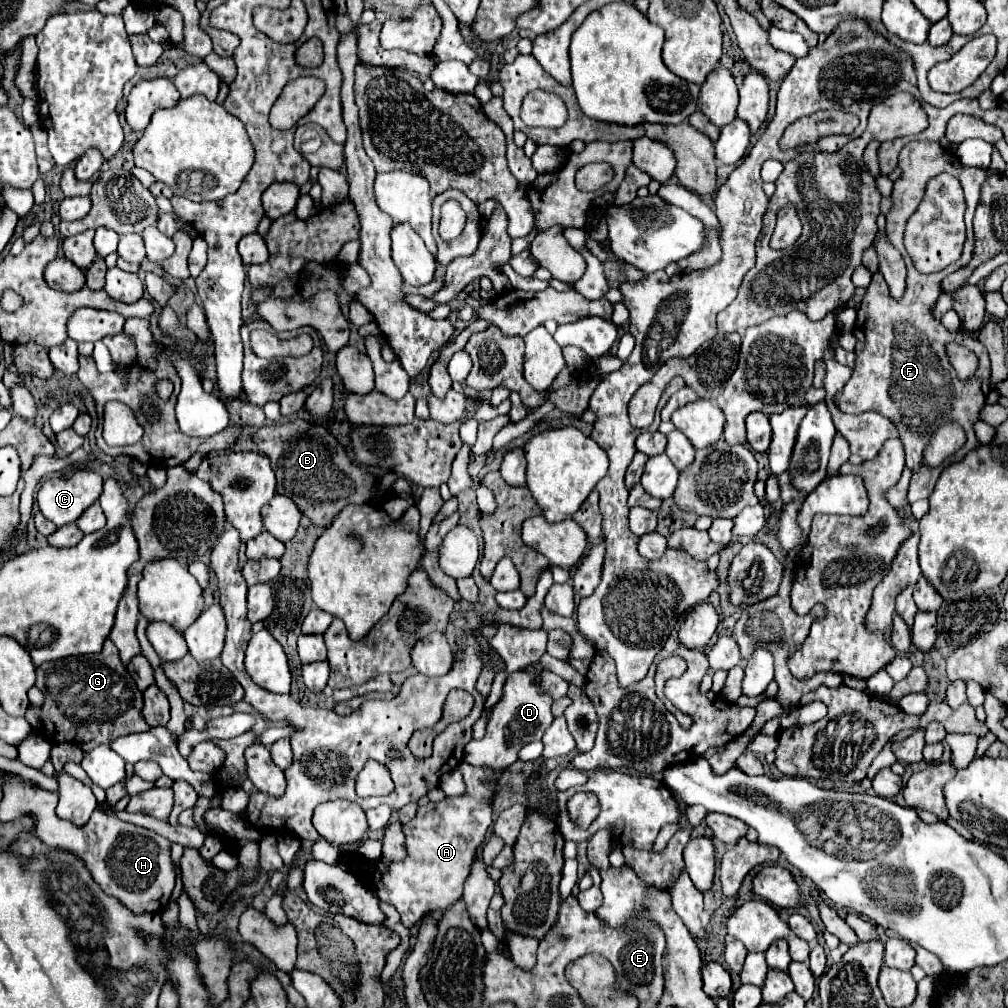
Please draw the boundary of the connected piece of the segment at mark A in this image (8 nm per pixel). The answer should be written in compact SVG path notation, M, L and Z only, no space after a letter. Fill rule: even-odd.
M462 762L458 770L466 782L466 794L458 798L446 798L442 802L430 802L420 806L414 820L410 820L402 830L406 836L408 854L400 862L384 862L382 858L366 860L360 858L360 868L366 872L366 864L372 868L370 872L370 888L374 894L392 904L402 924L410 930L426 912L444 910L462 898L462 888L466 876L470 874L470 866L476 860L478 848L484 844L486 830L492 824L492 798L494 784L490 782L494 776L492 768L478 768Z

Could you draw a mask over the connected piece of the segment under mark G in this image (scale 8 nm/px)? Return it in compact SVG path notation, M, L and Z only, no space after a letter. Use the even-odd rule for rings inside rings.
M110 640L104 642L100 654L44 662L36 668L36 688L40 688L46 696L46 702L42 706L42 736L52 744L70 742L88 752L94 746L108 744L118 736L146 732L150 728L142 716L142 692L132 684L130 674L118 656L118 648Z

